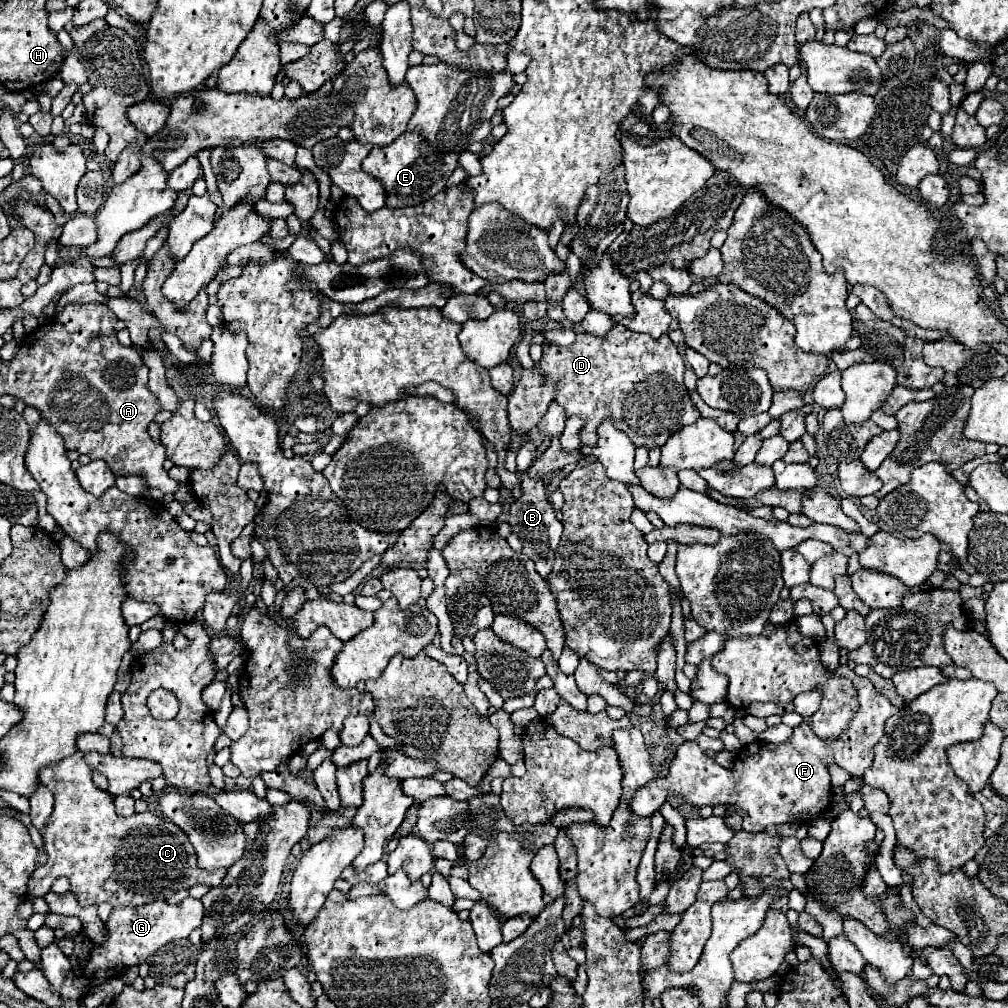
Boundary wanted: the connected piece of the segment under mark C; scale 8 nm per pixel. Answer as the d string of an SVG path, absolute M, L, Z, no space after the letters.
M83 752L67 756L61 764L49 764L49 768L41 768L41 784L45 784L55 794L55 808L45 824L45 832L41 832L45 842L45 852L49 854L49 862L37 868L29 878L29 896L45 896L53 884L53 880L67 876L71 882L71 892L77 896L81 906L109 902L111 906L139 906L151 900L165 900L181 888L191 888L195 884L221 886L227 870L199 870L195 852L187 836L175 824L145 814L133 814L129 818L121 818L115 814L113 796L109 792L99 790L91 780L91 768L83 760Z

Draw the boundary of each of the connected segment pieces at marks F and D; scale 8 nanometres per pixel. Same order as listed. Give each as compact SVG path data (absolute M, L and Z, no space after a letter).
M839 666L835 670L839 676L847 676L857 688L859 710L849 722L849 728L837 738L819 738L815 732L801 724L793 730L793 736L781 744L753 742L743 746L737 754L733 770L719 766L709 758L697 742L683 742L677 748L677 756L671 762L667 778L651 780L637 788L633 800L629 800L629 810L635 816L647 818L655 814L669 794L679 794L683 800L695 806L731 806L743 814L743 830L763 832L767 826L779 826L787 822L811 822L819 818L831 804L831 780L827 772L827 762L833 760L837 766L847 770L851 776L863 776L873 762L873 746L885 734L885 720L897 714L901 708L893 706L875 686L857 676L849 666Z
M615 324L611 332L607 332L605 336L577 334L577 340L569 346L543 344L543 358L539 360L539 370L547 378L557 380L559 390L555 400L565 408L567 418L583 416L587 420L585 428L581 430L583 444L597 444L597 426L601 420L609 416L613 424L619 430L623 430L635 446L645 446L645 448L663 446L669 440L669 436L673 436L683 426L693 424L701 416L683 384L685 358L681 356L679 348L669 340L669 336L665 334L655 340L645 334L633 334L633 336L631 334L633 332L629 332L623 324Z

